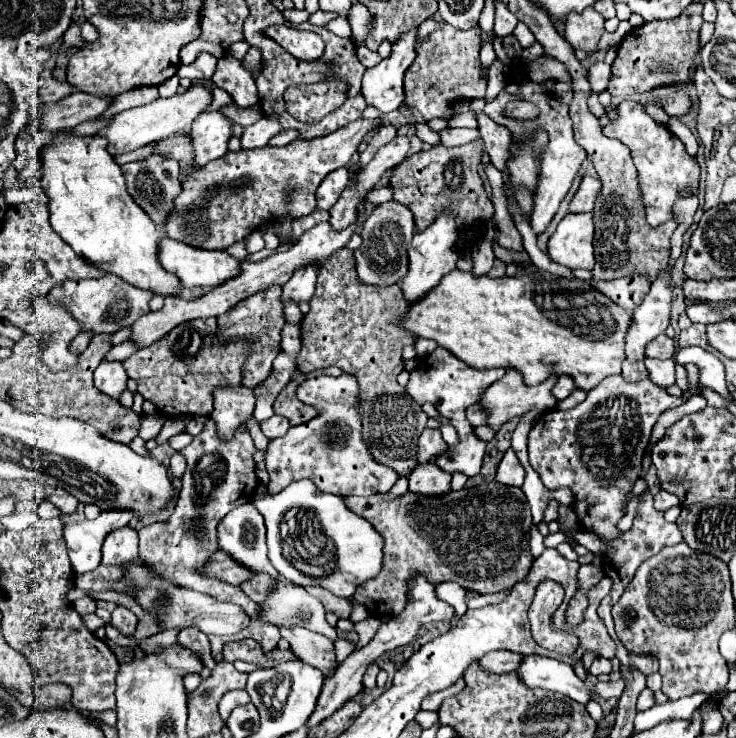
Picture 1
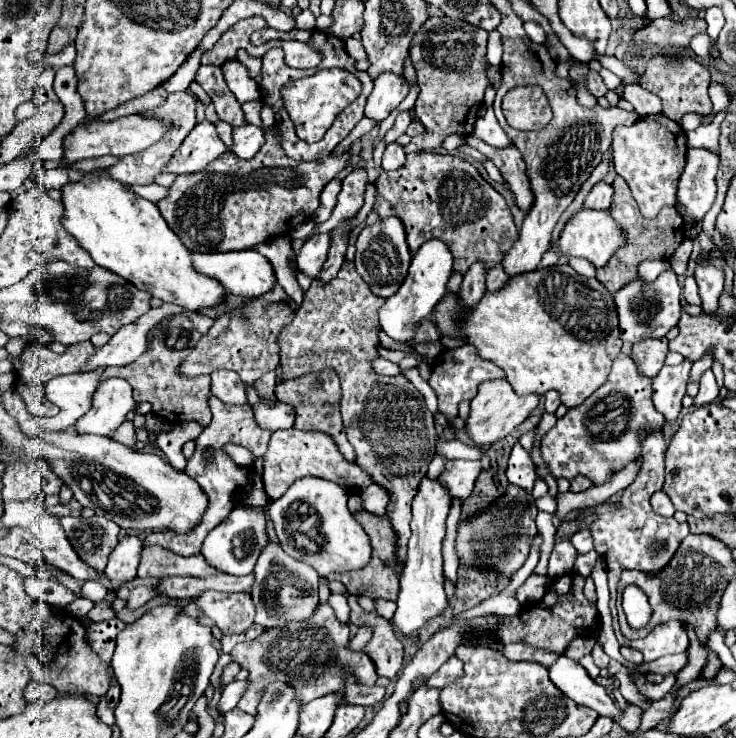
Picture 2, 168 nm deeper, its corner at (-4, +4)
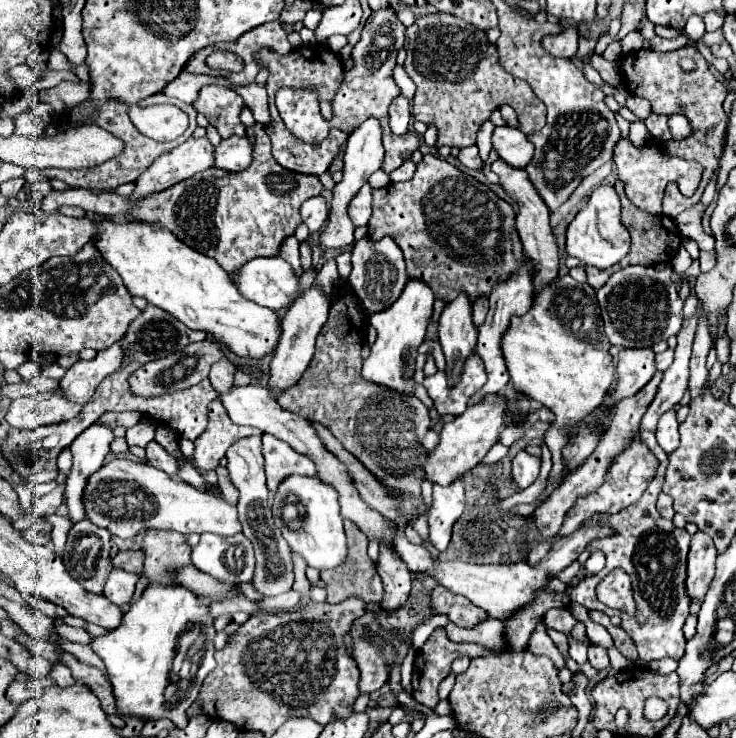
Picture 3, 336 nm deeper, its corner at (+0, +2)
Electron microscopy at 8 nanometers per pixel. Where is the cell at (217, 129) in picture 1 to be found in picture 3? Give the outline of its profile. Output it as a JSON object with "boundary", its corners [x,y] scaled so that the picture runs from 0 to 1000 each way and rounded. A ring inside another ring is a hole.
{"boundary":[[[258,184],[250,195],[220,209],[188,244],[179,268],[231,255],[264,236],[291,225],[291,198],[283,184]]]}

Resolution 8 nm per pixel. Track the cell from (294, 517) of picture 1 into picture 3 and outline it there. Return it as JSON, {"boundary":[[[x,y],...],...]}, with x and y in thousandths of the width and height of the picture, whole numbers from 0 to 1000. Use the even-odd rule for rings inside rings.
{"boundary":[[[397,642],[378,659],[378,667],[372,669],[370,696],[397,748],[408,751],[421,770],[440,772],[467,764],[467,756],[473,753],[473,737],[459,691],[459,669],[451,664],[451,659],[432,653],[432,648]]]}

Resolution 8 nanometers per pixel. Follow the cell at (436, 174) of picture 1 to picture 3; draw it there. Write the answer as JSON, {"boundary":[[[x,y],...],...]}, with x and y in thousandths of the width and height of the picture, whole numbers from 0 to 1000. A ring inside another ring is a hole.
{"boundary":[[[576,209],[568,220],[565,233],[552,247],[533,247],[522,255],[505,257],[505,295],[500,301],[503,322],[516,325],[519,320],[533,320],[552,350],[552,363],[557,377],[576,379],[603,409],[614,409],[625,393],[644,409],[649,401],[663,401],[674,379],[688,377],[698,369],[709,350],[709,328],[698,312],[698,285],[690,274],[677,268],[663,252],[647,241],[625,233],[617,222],[606,220],[592,209]]]}

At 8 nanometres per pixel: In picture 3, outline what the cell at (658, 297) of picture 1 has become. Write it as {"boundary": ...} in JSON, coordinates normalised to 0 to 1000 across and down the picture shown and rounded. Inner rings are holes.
{"boundary":[[[886,360],[848,363],[842,371],[832,371],[810,398],[829,466],[848,472],[883,472],[886,466],[921,453],[927,442],[929,409],[921,404],[910,369],[891,369]]]}

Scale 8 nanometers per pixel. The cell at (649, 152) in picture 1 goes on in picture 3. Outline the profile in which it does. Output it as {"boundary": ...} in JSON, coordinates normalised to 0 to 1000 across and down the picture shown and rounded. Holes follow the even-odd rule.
{"boundary":[[[842,187],[840,195],[834,198],[834,222],[840,230],[840,241],[851,252],[851,266],[856,268],[856,274],[867,285],[880,287],[880,290],[899,290],[899,266],[908,247],[921,247],[927,263],[940,266],[954,238],[951,222],[910,211],[899,195],[891,198],[889,192],[878,192],[872,198],[864,198],[853,187]]]}

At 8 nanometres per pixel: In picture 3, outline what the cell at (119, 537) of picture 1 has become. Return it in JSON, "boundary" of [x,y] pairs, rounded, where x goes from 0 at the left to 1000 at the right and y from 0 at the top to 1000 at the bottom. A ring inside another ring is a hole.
{"boundary":[[[152,772],[147,786],[144,786],[144,794],[141,794],[141,808],[160,818],[160,821],[168,821],[179,805],[182,805],[182,794],[188,789],[188,780],[179,778],[179,775],[171,775],[171,772]]]}

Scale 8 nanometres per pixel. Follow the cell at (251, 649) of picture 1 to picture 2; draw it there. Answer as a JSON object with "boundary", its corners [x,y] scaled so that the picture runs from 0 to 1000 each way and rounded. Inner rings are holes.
{"boundary":[[[435,816],[421,840],[386,846],[383,851],[364,851],[356,856],[356,862],[318,875],[313,883],[315,897],[326,900],[329,908],[337,908],[337,932],[321,959],[348,970],[348,957],[359,932],[375,921],[397,930],[405,940],[405,949],[410,951],[421,951],[443,940],[459,940],[465,954],[465,946],[470,943],[467,911],[481,913],[484,921],[495,930],[508,930],[514,916],[511,905],[505,905],[505,894],[500,894],[495,883],[470,878],[470,856],[476,856],[473,846],[462,843],[446,818]]]}

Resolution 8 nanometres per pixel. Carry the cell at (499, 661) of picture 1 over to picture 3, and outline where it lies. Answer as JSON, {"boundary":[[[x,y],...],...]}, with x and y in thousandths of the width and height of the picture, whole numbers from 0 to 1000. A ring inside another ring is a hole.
{"boundary":[[[736,840],[728,846],[728,851],[726,851],[726,856],[723,856],[723,864],[720,864],[715,881],[723,883],[723,886],[747,892],[758,905],[769,902],[769,894],[764,892],[764,886],[758,883],[758,878],[755,878],[753,870],[747,867],[747,862],[742,859],[742,846],[739,846]]]}

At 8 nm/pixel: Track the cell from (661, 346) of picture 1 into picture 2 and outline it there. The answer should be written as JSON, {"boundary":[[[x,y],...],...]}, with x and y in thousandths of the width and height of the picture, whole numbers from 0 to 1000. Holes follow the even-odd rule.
{"boundary":[[[905,458],[864,463],[859,469],[859,488],[867,499],[867,507],[889,512],[897,504],[897,499],[902,496],[905,477],[908,477],[908,461]]]}

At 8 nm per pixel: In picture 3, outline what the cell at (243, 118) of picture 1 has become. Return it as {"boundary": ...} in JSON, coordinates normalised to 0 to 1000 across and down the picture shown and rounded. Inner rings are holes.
{"boundary":[[[277,117],[269,136],[264,138],[264,146],[283,160],[283,165],[299,179],[302,187],[315,182],[334,182],[334,173],[323,160],[329,144],[332,136],[304,117]]]}

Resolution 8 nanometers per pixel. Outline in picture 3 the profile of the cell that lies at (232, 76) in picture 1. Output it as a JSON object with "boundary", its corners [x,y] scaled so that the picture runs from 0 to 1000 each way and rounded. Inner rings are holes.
{"boundary":[[[345,165],[342,179],[348,184],[345,217],[329,233],[310,236],[307,230],[296,230],[293,225],[288,225],[274,236],[266,236],[250,247],[242,247],[239,252],[231,252],[228,257],[198,263],[196,268],[185,271],[177,271],[174,266],[163,266],[158,260],[125,263],[122,257],[95,255],[90,260],[65,263],[52,282],[41,285],[54,290],[79,289],[79,282],[90,276],[109,279],[117,287],[122,285],[128,290],[179,290],[193,301],[217,301],[253,333],[291,350],[307,369],[318,369],[342,350],[378,347],[386,322],[397,320],[399,312],[410,304],[410,274],[424,266],[432,266],[440,255],[432,238],[386,230],[370,214],[370,192],[364,192],[359,171]]]}

